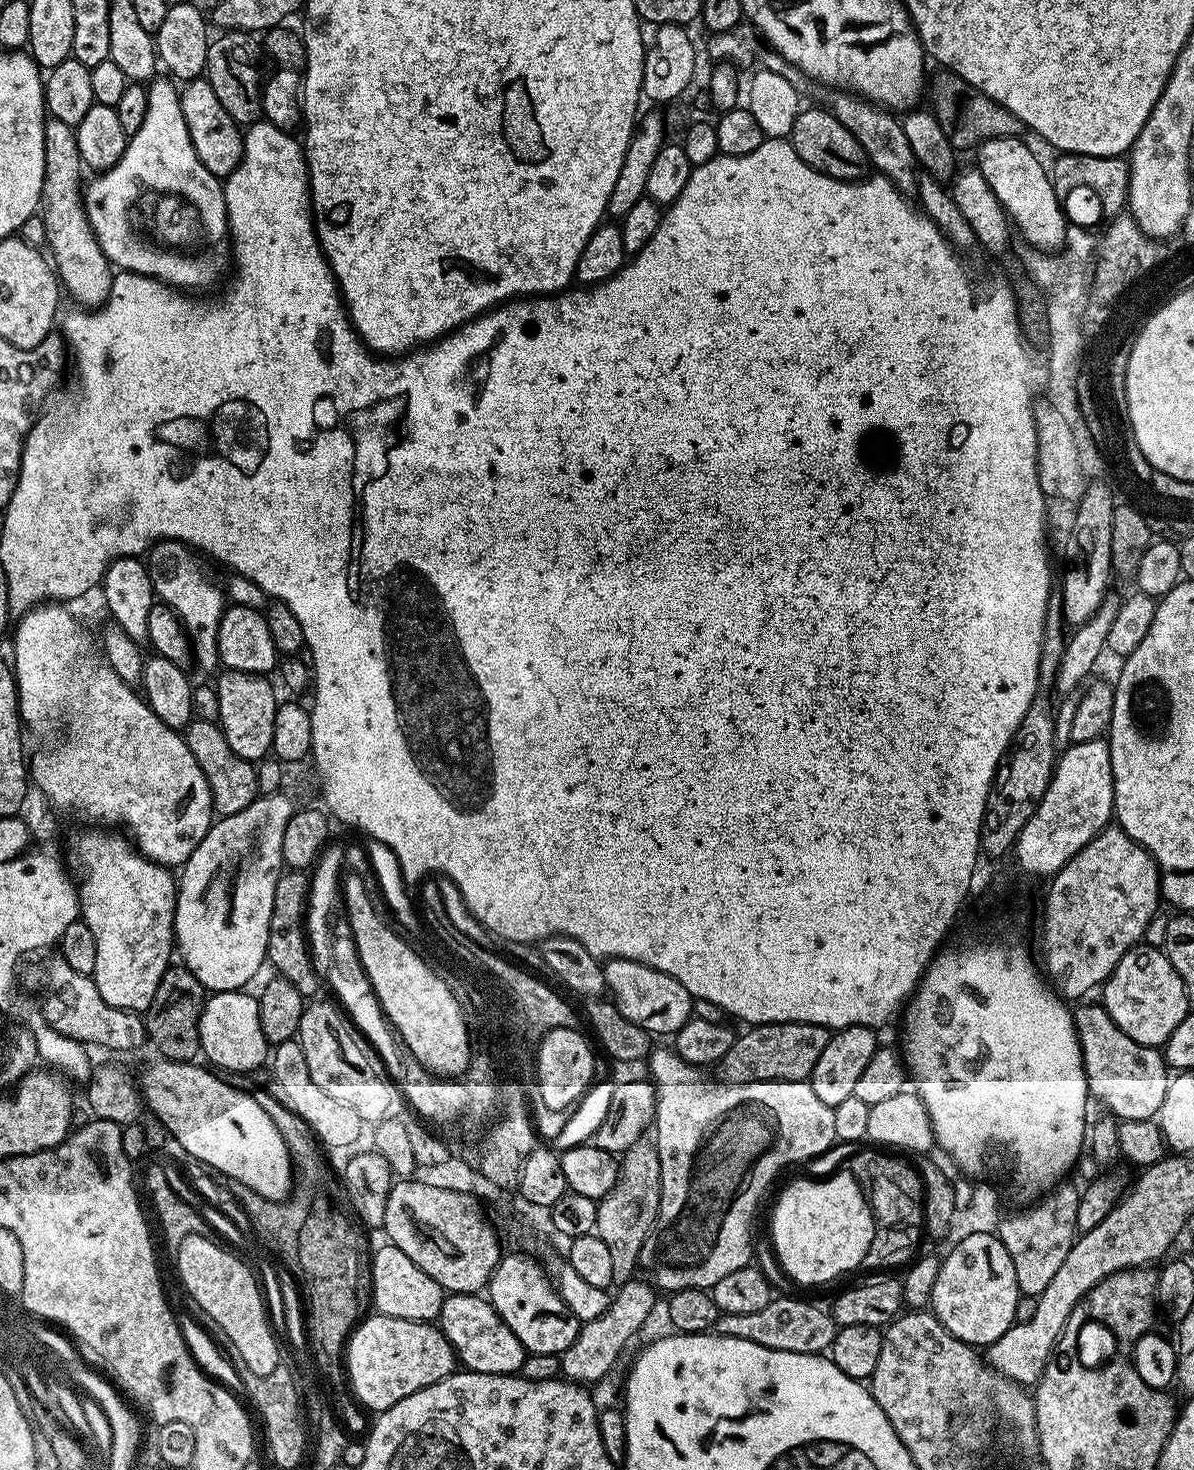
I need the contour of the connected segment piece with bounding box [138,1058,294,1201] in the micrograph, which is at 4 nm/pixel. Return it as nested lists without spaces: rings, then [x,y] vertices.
[[[163,1058],[157,1061],[157,1064],[152,1064],[145,1070],[144,1077],[139,1077],[138,1087],[147,1111],[157,1116],[165,1129],[179,1142],[181,1149],[187,1151],[193,1161],[200,1161],[209,1169],[221,1172],[222,1175],[228,1176],[229,1181],[237,1180],[262,1198],[275,1201],[288,1200],[293,1195],[294,1189],[291,1156],[287,1152],[282,1134],[278,1132],[269,1115],[258,1106],[253,1093],[248,1090],[243,1092],[242,1089],[219,1080],[215,1076],[217,1075],[215,1071],[207,1067],[199,1068],[199,1063]]]

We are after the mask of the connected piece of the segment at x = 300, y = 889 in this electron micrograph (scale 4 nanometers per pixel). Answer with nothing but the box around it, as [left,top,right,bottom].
[267,870,321,998]

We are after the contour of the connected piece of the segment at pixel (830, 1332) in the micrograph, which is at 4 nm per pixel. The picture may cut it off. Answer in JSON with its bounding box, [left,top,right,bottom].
[712,1297,838,1353]

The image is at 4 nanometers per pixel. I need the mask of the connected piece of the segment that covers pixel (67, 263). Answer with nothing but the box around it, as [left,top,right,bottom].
[42,119,114,310]

